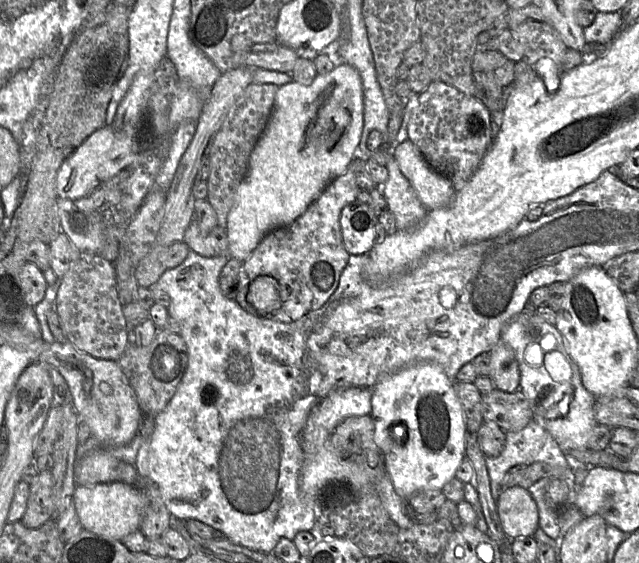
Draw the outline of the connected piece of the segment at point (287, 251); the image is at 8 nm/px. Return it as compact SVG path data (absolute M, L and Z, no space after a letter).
M352 166L335 178L306 211L292 224L276 228L264 236L252 254L244 261L249 281L268 276L278 284L281 306L273 312L259 312L248 305L239 291L235 300L246 312L282 323L294 322L307 313L321 308L335 292L350 254L344 247L340 214L358 192Z

